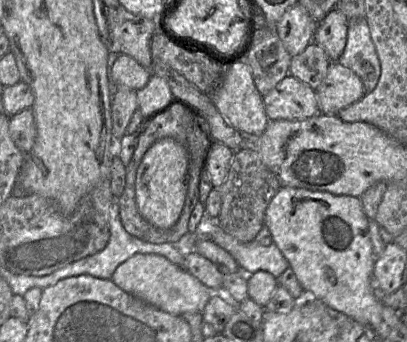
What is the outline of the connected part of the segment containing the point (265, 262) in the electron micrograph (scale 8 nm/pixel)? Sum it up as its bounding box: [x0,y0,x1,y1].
[191,215,289,279]

